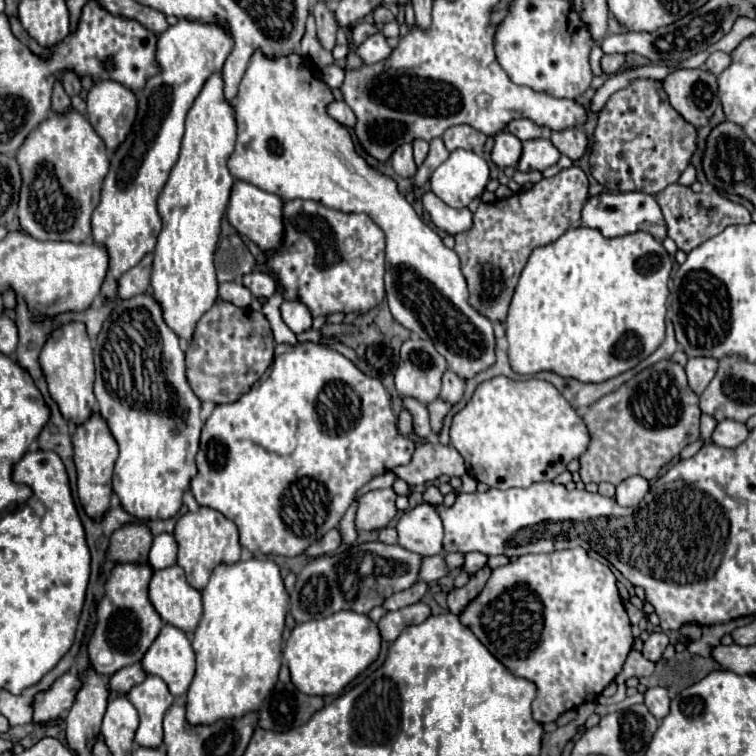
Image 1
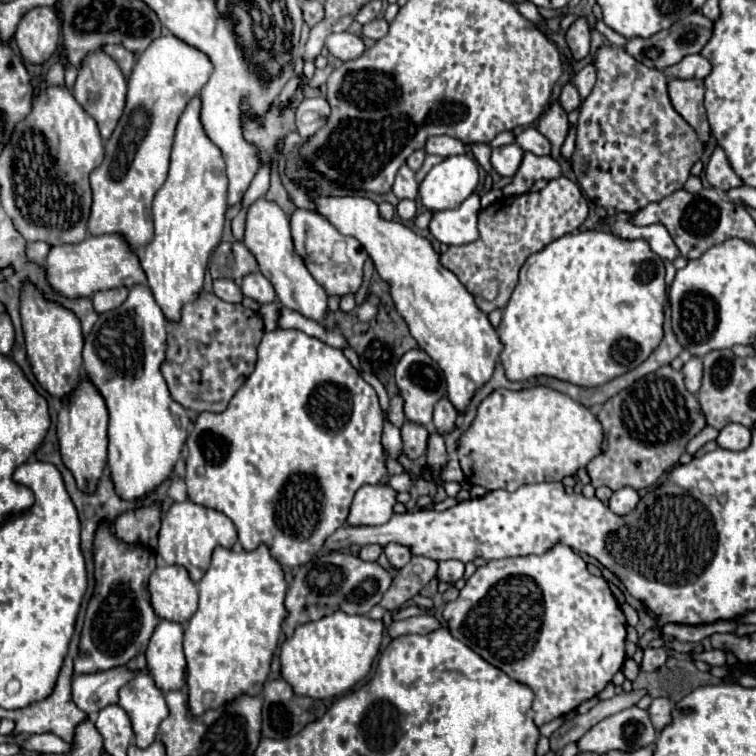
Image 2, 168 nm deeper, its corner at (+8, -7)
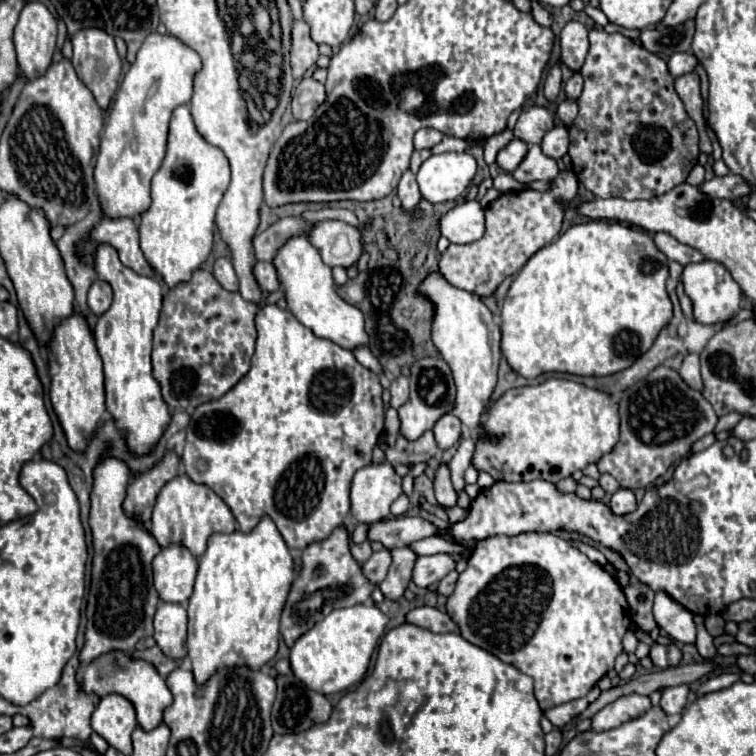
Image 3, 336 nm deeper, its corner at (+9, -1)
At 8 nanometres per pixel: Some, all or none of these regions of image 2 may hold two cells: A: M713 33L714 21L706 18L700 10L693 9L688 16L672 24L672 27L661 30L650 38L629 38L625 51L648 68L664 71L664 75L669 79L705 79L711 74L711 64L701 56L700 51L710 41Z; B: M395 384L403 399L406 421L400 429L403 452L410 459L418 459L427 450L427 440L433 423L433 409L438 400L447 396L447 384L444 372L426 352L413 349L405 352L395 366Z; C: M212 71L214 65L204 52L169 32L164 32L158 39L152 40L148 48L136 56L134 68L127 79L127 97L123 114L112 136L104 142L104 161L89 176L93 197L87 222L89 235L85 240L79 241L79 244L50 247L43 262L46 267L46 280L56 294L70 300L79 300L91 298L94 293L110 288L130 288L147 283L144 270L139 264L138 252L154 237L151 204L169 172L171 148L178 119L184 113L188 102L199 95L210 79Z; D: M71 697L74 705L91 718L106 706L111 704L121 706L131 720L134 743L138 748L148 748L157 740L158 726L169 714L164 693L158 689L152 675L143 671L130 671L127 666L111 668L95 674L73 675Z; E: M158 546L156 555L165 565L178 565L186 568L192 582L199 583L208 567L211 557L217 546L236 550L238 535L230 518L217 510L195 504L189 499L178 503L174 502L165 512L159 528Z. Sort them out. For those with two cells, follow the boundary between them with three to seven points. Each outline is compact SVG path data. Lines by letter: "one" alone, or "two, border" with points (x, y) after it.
A: two, border (699, 54), (691, 53), (686, 55), (673, 65), (669, 65), (662, 70)
B: two, border (406, 419), (422, 423), (430, 428)
C: two, border (89, 235), (115, 233), (137, 253)
D: two, border (139, 671), (118, 691), (118, 703)
E: one

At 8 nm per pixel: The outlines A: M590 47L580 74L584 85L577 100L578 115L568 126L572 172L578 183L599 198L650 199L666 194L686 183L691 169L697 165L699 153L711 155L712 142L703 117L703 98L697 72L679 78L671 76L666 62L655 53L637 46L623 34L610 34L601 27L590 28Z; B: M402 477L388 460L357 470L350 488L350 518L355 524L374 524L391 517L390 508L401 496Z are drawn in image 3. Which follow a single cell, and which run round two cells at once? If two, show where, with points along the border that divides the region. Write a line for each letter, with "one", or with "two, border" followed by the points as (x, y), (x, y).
A: two, border (675, 78), (673, 87), (686, 113), (695, 125), (699, 137), (698, 147), (700, 151)
B: one

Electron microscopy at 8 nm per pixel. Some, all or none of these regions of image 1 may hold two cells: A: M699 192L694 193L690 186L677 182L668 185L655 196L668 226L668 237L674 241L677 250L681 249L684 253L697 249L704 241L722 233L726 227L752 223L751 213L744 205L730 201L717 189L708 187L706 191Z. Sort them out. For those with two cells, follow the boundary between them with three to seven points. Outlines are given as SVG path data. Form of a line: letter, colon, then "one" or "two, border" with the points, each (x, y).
A: one

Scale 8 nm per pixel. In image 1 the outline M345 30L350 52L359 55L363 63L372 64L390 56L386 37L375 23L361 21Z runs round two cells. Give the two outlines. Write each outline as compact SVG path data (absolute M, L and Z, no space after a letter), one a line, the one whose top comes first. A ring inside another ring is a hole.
M361 21L352 26L352 30L352 41L363 42L366 40L366 38L374 36L376 33L381 32L381 27L377 26L375 23Z
M352 26L345 28L345 30L346 38L348 38L347 46L350 52L359 55L363 63L372 64L390 56L391 48L381 32L366 38L363 42L353 42Z

